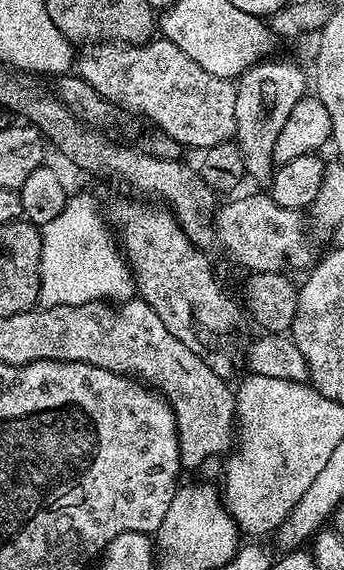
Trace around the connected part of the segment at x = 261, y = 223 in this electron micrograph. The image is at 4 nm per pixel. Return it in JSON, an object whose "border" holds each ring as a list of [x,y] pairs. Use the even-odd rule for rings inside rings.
{"border":[[[264,194],[264,196],[240,196],[237,195],[235,198],[237,200],[232,200],[229,204],[221,203],[219,205],[218,211],[215,213],[214,216],[214,232],[216,228],[216,236],[220,239],[220,244],[222,247],[225,248],[226,251],[229,252],[230,255],[233,256],[234,259],[237,260],[238,263],[241,264],[242,267],[248,268],[247,271],[249,273],[253,272],[282,272],[287,273],[289,271],[288,268],[304,268],[307,269],[309,265],[313,263],[314,257],[312,258],[312,248],[308,245],[308,236],[304,233],[304,224],[306,228],[306,220],[304,220],[299,211],[294,208],[287,208],[286,206],[278,206],[278,202],[274,202],[271,198],[271,195]]]}

